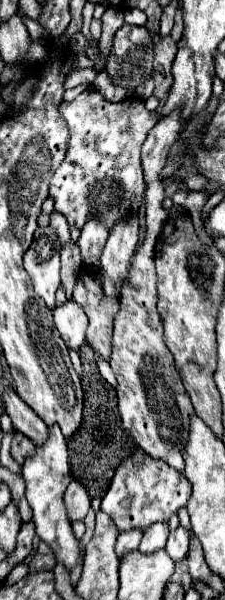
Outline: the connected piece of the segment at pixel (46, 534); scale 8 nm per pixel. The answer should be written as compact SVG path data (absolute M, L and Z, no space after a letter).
M51 427L47 443L43 447L37 447L33 457L25 459L23 479L27 483L27 501L33 509L33 523L37 527L37 535L51 547L57 563L65 565L71 571L81 563L81 541L73 535L71 521L67 517L67 507L63 501L71 475L69 475L68 442L61 435L59 427Z

